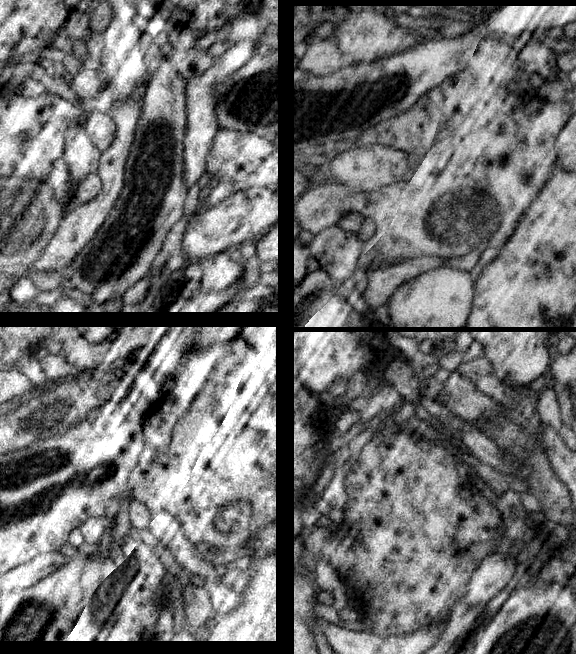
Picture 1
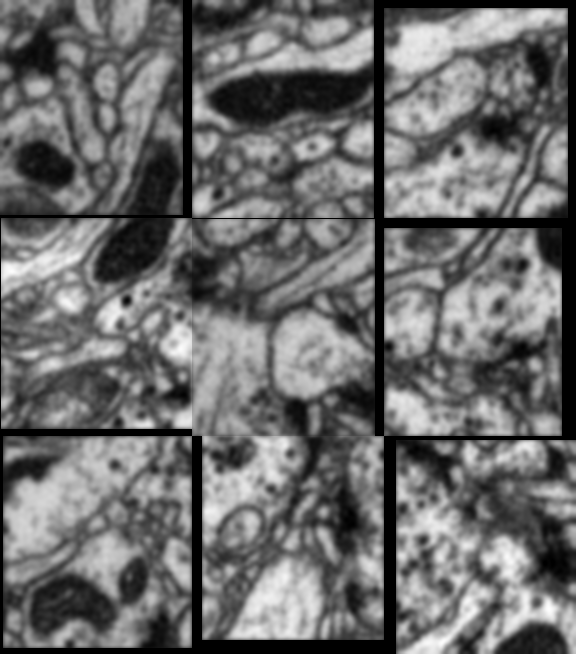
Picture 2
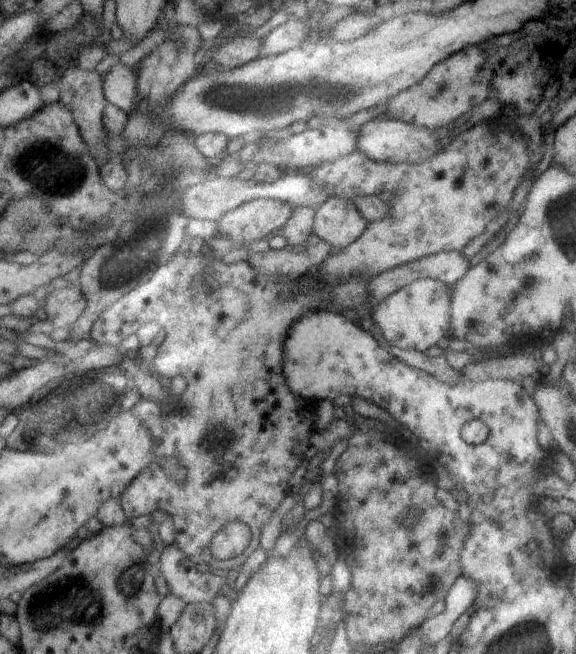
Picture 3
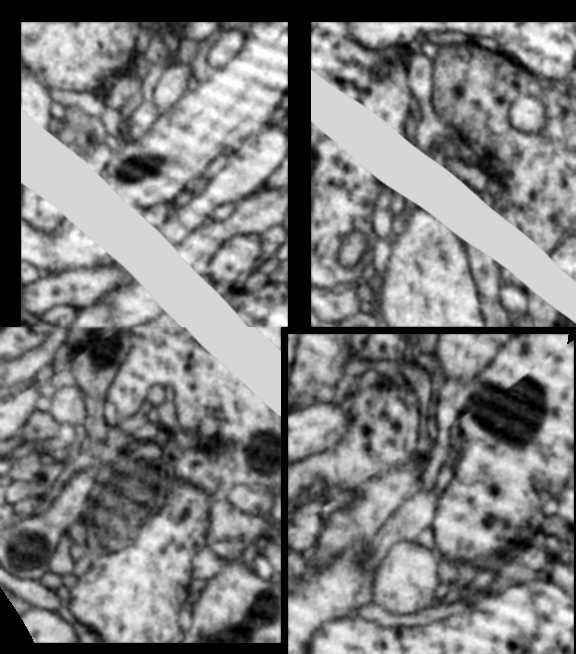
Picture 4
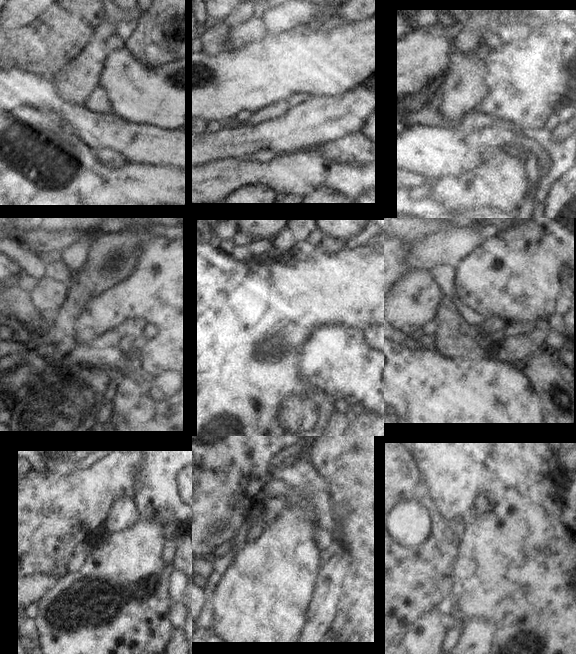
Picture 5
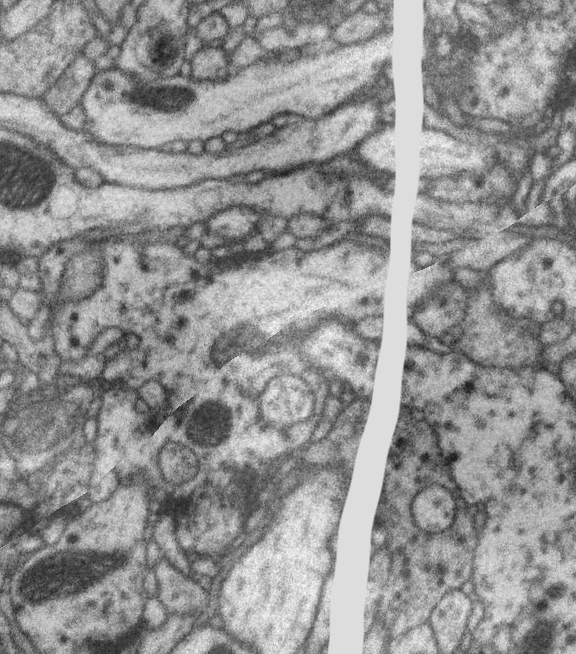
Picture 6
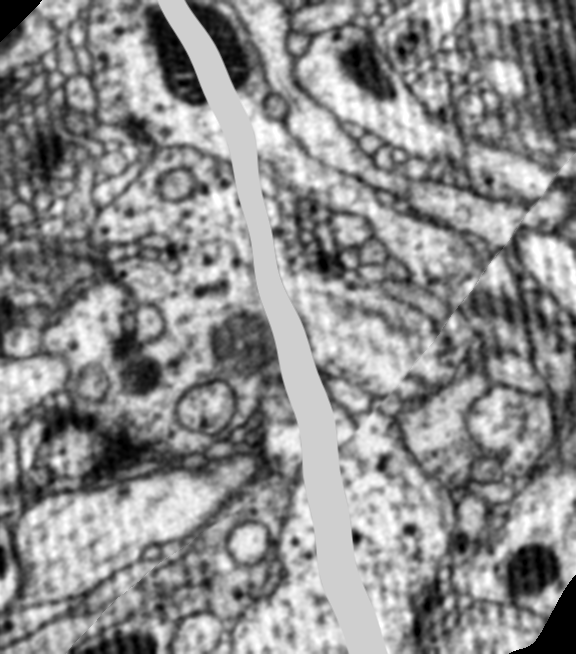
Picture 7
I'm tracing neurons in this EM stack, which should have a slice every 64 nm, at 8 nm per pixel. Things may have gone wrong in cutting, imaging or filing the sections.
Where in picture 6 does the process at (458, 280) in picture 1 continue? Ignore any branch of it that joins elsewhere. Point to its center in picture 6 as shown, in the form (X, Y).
(437, 316)

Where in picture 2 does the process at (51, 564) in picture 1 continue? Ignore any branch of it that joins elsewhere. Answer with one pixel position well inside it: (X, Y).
(21, 574)

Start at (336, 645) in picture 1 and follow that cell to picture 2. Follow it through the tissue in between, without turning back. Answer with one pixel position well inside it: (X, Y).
(481, 595)

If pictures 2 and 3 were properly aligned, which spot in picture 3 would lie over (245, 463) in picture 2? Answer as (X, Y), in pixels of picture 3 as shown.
(236, 477)

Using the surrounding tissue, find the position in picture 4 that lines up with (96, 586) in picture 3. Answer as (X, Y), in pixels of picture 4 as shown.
(235, 636)

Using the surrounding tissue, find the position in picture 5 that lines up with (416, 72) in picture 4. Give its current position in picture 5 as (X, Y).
(331, 431)

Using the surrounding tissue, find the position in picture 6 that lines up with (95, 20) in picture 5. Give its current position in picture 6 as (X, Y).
(79, 40)

